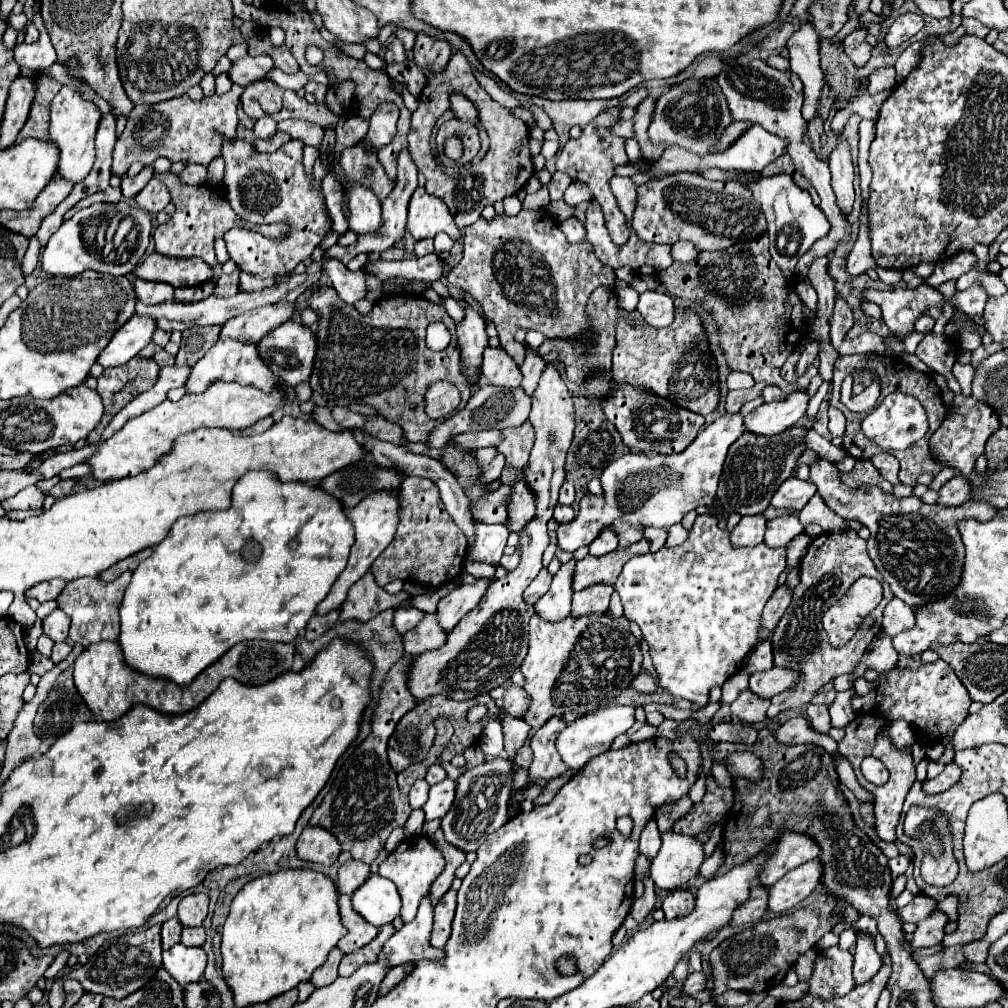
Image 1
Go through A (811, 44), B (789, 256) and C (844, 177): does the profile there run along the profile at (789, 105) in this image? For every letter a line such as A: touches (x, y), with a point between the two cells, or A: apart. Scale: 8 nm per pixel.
A: touches (802, 106)
B: touches (817, 239)
C: touches (837, 203)

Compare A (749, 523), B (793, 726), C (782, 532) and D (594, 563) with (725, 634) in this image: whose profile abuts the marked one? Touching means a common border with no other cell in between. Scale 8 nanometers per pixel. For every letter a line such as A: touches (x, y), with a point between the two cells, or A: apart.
A: touches (742, 546)
B: apart
C: touches (773, 547)
D: touches (627, 561)

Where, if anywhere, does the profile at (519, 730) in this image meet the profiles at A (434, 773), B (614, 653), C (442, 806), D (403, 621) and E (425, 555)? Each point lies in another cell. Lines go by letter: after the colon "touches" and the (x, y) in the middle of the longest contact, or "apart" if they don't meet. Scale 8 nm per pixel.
A: apart
B: touches (526, 722)
C: apart
D: apart
E: apart

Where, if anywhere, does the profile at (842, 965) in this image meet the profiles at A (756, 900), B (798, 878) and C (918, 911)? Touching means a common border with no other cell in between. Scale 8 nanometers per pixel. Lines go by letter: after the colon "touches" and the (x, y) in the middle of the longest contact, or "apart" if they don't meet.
A: apart
B: apart
C: apart

